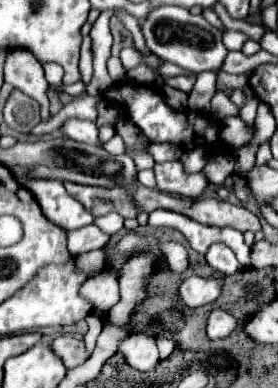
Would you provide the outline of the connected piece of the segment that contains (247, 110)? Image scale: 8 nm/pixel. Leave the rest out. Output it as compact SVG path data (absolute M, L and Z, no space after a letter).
M246 88L244 90L246 94L248 94L248 104L244 104L242 106L242 110L240 110L240 118L244 120L244 124L246 126L252 126L254 124L254 116L256 116L256 106L258 106L258 100L256 100L256 96L254 96L254 92L250 90L250 88Z

